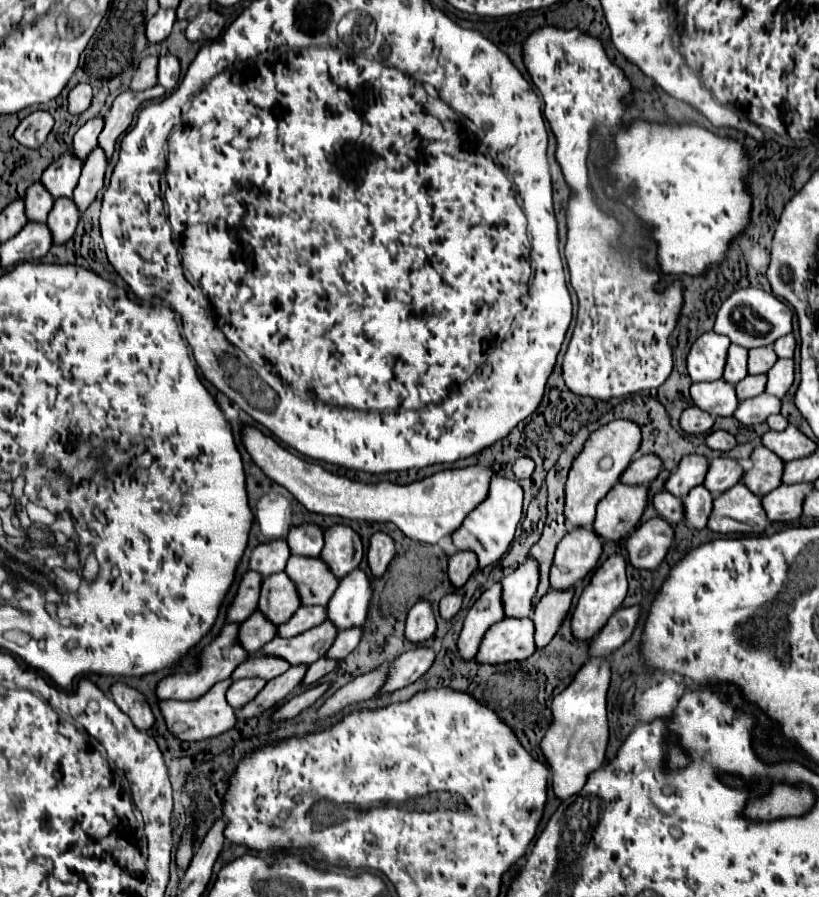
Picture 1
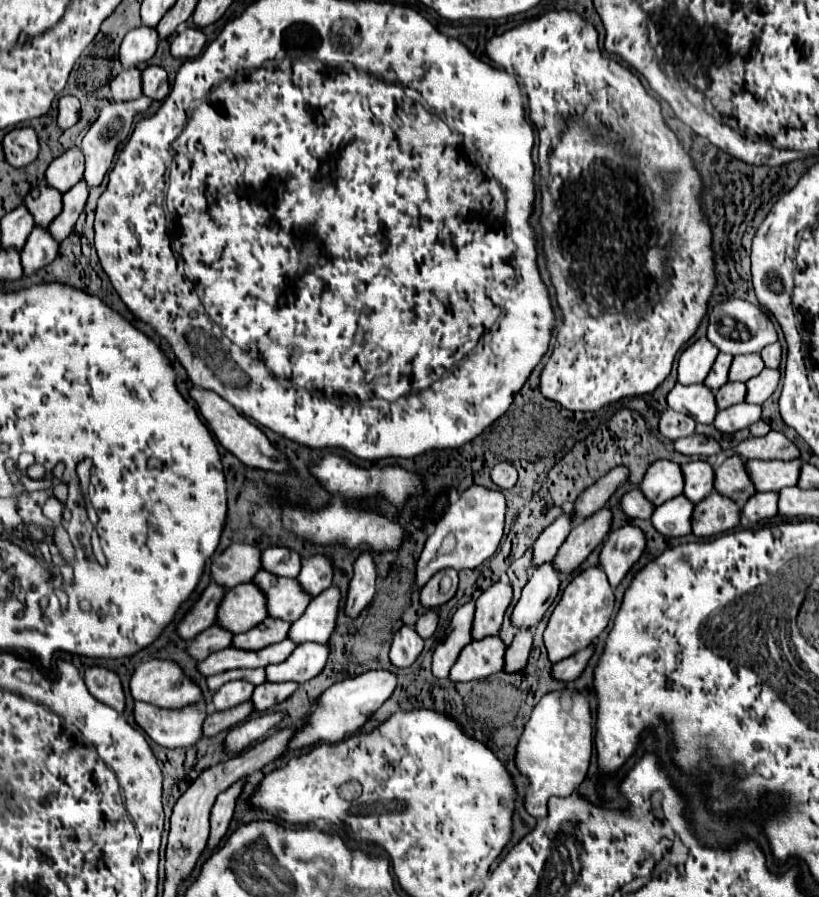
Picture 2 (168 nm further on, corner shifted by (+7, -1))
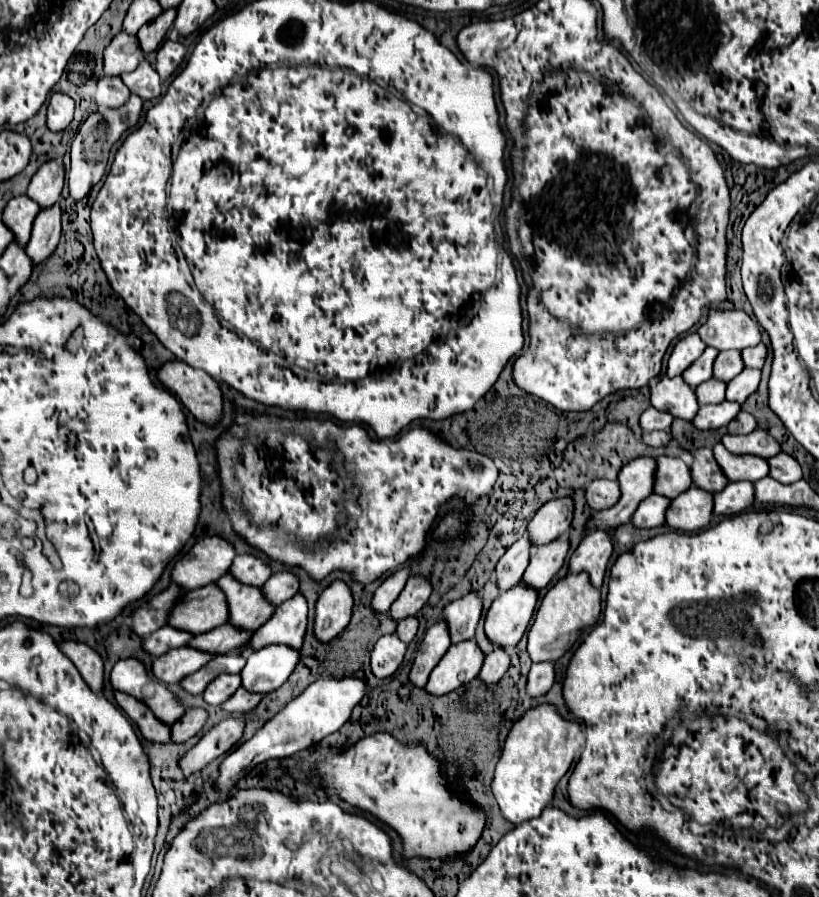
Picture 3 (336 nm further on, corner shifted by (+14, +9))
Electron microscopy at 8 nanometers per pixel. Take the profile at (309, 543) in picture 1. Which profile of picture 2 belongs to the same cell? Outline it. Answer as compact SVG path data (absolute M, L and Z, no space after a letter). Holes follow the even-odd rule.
M267 547L263 551L263 569L273 571L275 575L297 577L301 571L301 555L289 547Z

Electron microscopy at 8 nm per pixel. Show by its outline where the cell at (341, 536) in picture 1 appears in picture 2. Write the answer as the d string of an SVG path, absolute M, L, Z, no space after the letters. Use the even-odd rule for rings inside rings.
M311 555L309 559L303 561L301 573L299 573L299 583L309 591L313 597L325 591L327 587L333 585L333 565L331 557L327 555Z

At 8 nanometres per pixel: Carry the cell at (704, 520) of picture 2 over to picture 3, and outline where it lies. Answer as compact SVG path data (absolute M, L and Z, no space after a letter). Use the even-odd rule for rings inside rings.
M690 487L674 497L666 509L666 525L678 531L700 531L712 517L712 495L704 489Z

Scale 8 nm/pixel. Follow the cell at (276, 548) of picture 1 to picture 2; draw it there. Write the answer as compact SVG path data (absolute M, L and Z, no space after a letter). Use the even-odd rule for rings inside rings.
M235 543L213 557L211 575L227 589L249 583L261 571L261 549L247 543Z

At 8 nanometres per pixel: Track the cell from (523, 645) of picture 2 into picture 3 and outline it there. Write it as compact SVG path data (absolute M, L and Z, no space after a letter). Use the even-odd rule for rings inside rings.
M494 647L494 651L484 659L478 679L482 683L498 683L504 677L504 673L508 671L508 667L510 667L510 655L504 649Z

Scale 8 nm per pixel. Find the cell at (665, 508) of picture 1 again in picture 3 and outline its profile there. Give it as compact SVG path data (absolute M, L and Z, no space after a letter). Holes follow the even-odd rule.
M594 479L586 485L586 503L590 509L608 509L620 497L620 489L616 481Z

